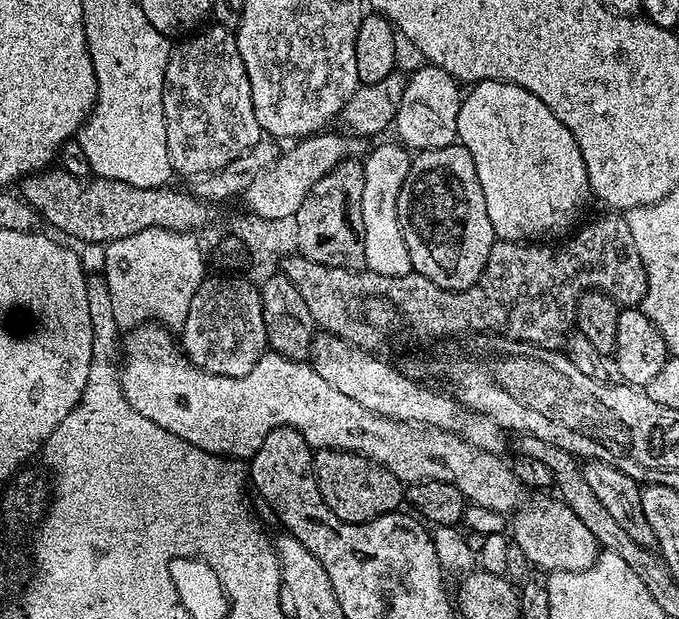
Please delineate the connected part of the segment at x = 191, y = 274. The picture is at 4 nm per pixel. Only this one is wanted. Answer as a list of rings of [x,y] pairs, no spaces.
[[[147,228],[130,234],[128,238],[118,238],[104,249],[106,262],[103,277],[110,290],[110,303],[114,305],[114,322],[121,330],[137,328],[139,324],[155,322],[169,330],[180,330],[186,322],[191,299],[206,277],[204,256],[195,235],[187,232],[171,232],[165,228]]]

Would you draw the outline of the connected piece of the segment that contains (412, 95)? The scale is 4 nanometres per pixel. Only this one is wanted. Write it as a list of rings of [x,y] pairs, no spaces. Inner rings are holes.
[[[428,62],[404,81],[402,102],[398,102],[394,129],[399,143],[409,150],[425,152],[457,143],[458,110],[462,99],[461,85],[446,70]],[[461,88],[461,92],[460,92]]]

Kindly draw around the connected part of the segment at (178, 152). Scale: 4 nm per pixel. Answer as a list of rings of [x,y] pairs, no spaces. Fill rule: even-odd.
[[[217,24],[183,39],[173,47],[167,62],[164,79],[163,108],[166,118],[166,150],[170,154],[173,173],[189,178],[204,176],[207,172],[222,170],[238,154],[262,139],[258,118],[254,118],[253,94],[246,74],[245,63],[238,51],[235,33]]]

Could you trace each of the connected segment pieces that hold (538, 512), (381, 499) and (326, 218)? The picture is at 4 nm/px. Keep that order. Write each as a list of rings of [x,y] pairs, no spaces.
[[[540,494],[537,500],[525,499],[520,507],[510,516],[510,540],[513,545],[520,547],[520,552],[536,568],[544,568],[545,573],[549,572],[581,572],[586,570],[596,561],[598,545],[594,534],[586,530],[586,525],[570,506],[566,506],[559,498],[551,500],[548,494]]]
[[[337,448],[315,449],[312,454],[312,469],[326,506],[330,506],[330,510],[334,510],[334,514],[338,514],[342,522],[365,524],[387,512],[397,511],[405,503],[405,481],[356,452],[343,452]]]
[[[353,158],[344,160],[330,174],[326,174],[306,194],[306,202],[298,206],[295,217],[298,224],[298,252],[310,262],[318,262],[322,266],[331,268],[351,268],[360,270],[365,267],[364,262],[364,242],[357,225],[348,217],[348,207],[353,207],[354,201],[360,195],[360,188],[364,185],[364,165],[359,159]]]

